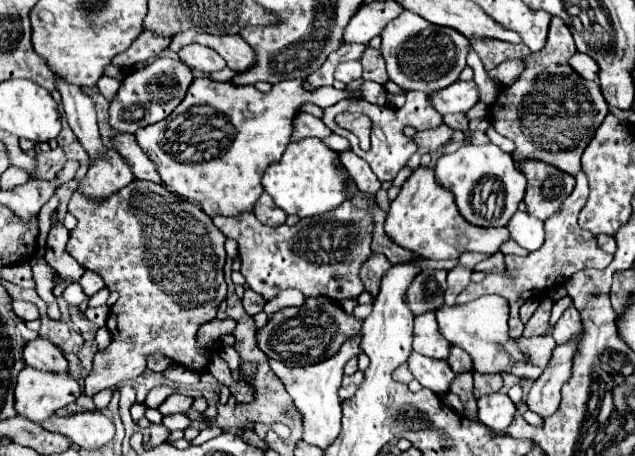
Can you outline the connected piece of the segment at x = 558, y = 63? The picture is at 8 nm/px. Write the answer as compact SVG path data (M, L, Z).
M553 18L545 46L539 52L521 58L525 70L513 84L503 86L495 102L489 106L493 128L515 142L515 162L541 160L571 176L581 170L579 158L583 148L591 142L595 128L599 128L603 118L607 118L609 108L599 84L585 80L569 66L569 58L575 52L569 28L563 20Z

